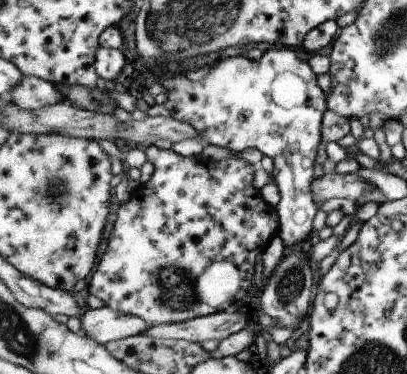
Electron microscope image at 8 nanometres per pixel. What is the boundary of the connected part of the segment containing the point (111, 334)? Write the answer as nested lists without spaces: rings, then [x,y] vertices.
[[[109,306],[87,308],[81,320],[81,332],[100,344],[119,341],[147,333],[152,327],[144,318],[112,310]]]

